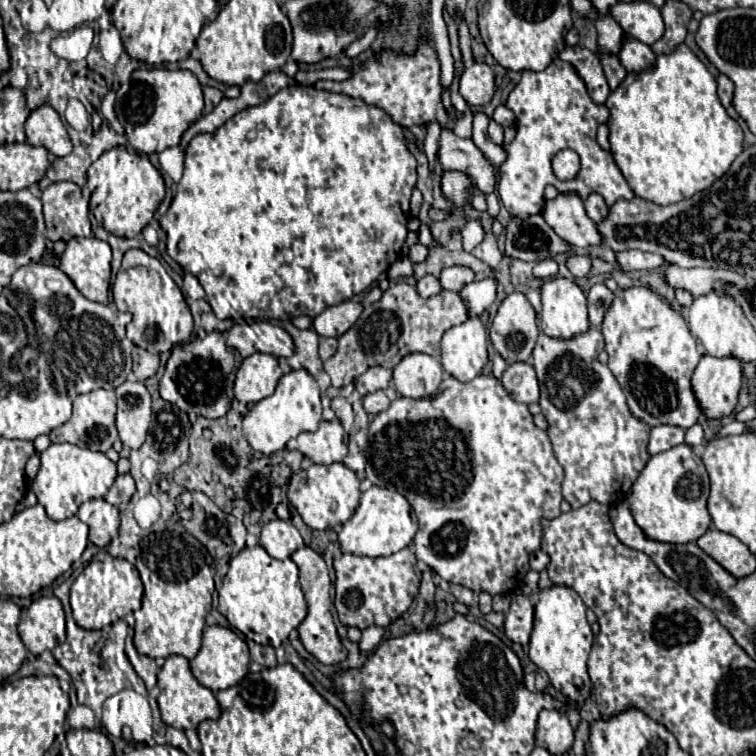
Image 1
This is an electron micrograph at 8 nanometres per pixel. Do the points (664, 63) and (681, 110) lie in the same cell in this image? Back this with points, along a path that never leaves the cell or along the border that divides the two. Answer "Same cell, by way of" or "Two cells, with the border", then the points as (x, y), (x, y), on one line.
Same cell, by way of (676, 110)

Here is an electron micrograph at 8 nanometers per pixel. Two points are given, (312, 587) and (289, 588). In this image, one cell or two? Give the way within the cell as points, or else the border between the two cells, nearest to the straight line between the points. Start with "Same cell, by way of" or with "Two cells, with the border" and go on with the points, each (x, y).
Two cells, with the border (291, 557), (291, 560), (299, 568), (299, 584), (308, 606), (307, 617), (299, 624), (297, 629)

